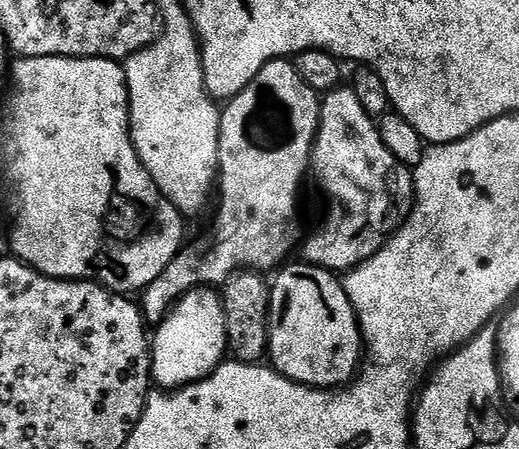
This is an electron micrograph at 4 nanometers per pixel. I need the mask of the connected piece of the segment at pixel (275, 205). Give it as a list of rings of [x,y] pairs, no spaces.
[[[281,58],[262,66],[258,78],[254,78],[246,90],[223,105],[220,113],[218,169],[220,213],[216,216],[216,233],[209,244],[181,248],[172,265],[162,270],[162,274],[158,274],[158,278],[154,278],[154,282],[150,282],[150,286],[144,289],[139,305],[149,325],[159,326],[172,311],[173,303],[191,289],[223,285],[229,276],[235,276],[241,270],[268,274],[268,271],[271,273],[279,269],[289,259],[287,256],[291,254],[292,247],[298,244],[296,207],[300,204],[300,187],[304,184],[304,175],[307,177],[310,172],[316,132],[320,129],[321,103],[321,97],[313,88],[302,82],[295,63],[291,59]]]

